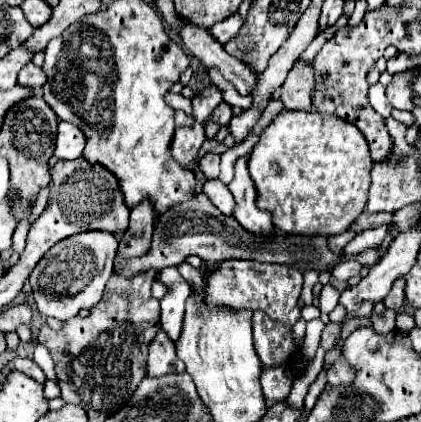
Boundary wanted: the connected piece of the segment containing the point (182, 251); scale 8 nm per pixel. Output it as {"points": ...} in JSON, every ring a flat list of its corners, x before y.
{"points":[[199,192,193,200,177,204,171,210,167,210,163,216,159,216,153,230,151,250,145,256,133,260,115,258,115,270,125,278,131,278,133,274,149,268,161,270,167,266,179,266,191,254,199,256,207,264,219,264,221,260,231,260,231,258,249,258,267,264,285,264,301,272,307,270,327,272,331,266,337,266,343,258,343,254,331,252,327,244,327,236,301,236,301,234,249,236,249,232,245,232,233,216,221,214,211,204,211,200]]}

